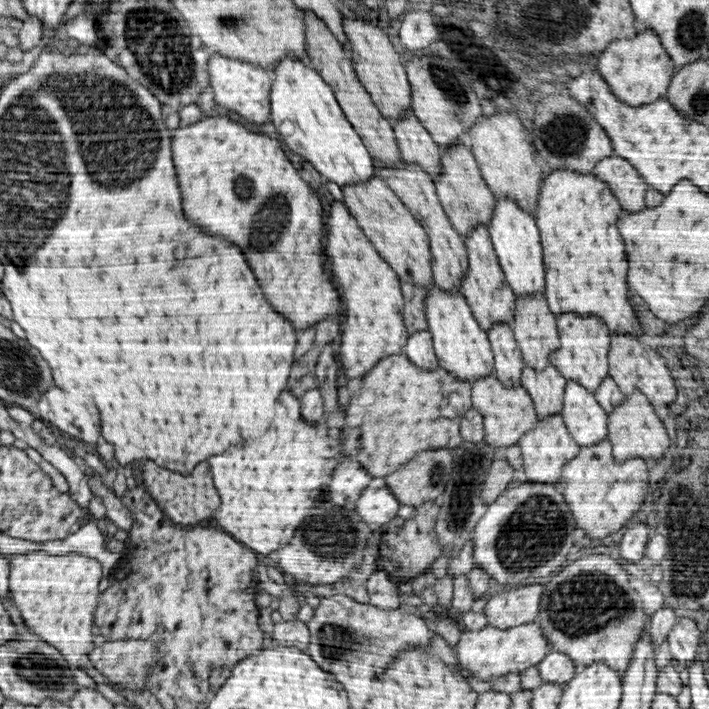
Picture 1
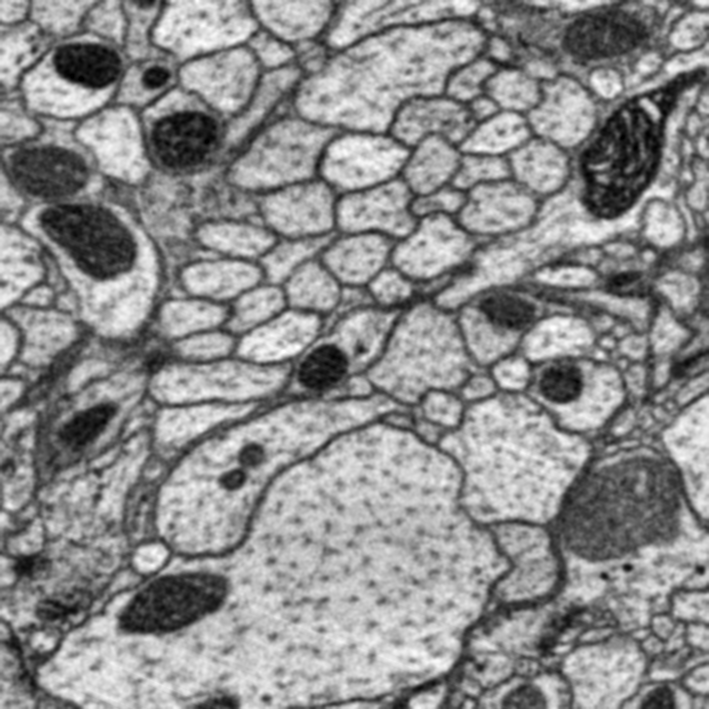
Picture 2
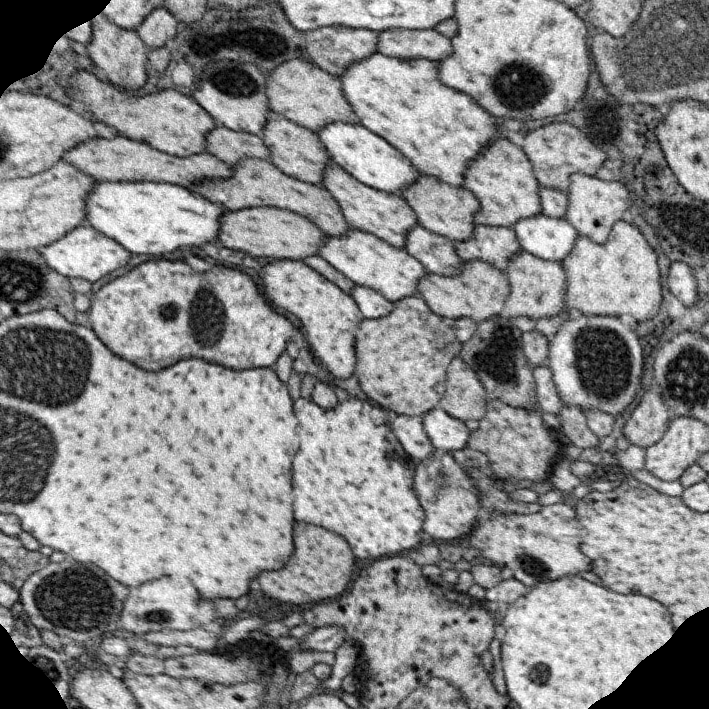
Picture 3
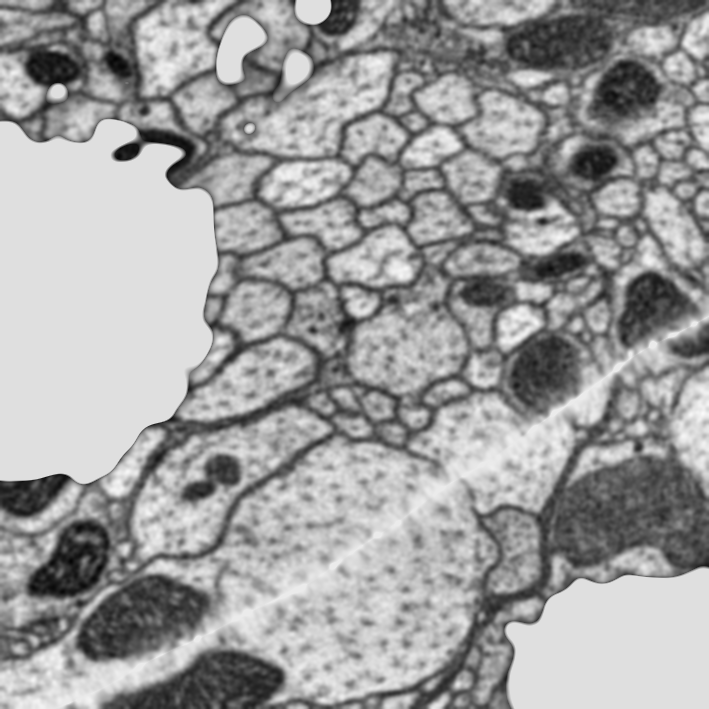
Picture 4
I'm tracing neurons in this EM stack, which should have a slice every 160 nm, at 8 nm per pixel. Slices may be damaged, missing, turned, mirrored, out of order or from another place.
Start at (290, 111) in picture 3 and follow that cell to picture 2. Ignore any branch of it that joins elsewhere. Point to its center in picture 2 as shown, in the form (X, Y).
(293, 150)

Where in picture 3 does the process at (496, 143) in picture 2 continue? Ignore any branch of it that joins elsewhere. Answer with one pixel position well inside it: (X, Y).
(549, 239)

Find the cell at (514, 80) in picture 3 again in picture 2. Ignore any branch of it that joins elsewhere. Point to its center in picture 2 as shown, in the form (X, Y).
(297, 9)

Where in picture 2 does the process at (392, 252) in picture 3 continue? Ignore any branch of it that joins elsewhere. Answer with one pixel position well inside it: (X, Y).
(438, 245)

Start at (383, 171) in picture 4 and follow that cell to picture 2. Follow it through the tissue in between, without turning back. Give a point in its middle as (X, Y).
(431, 166)

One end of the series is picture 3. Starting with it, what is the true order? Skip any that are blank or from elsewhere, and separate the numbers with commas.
3, 1, 4, 2

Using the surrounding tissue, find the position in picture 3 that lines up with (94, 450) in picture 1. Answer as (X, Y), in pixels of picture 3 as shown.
(207, 626)

